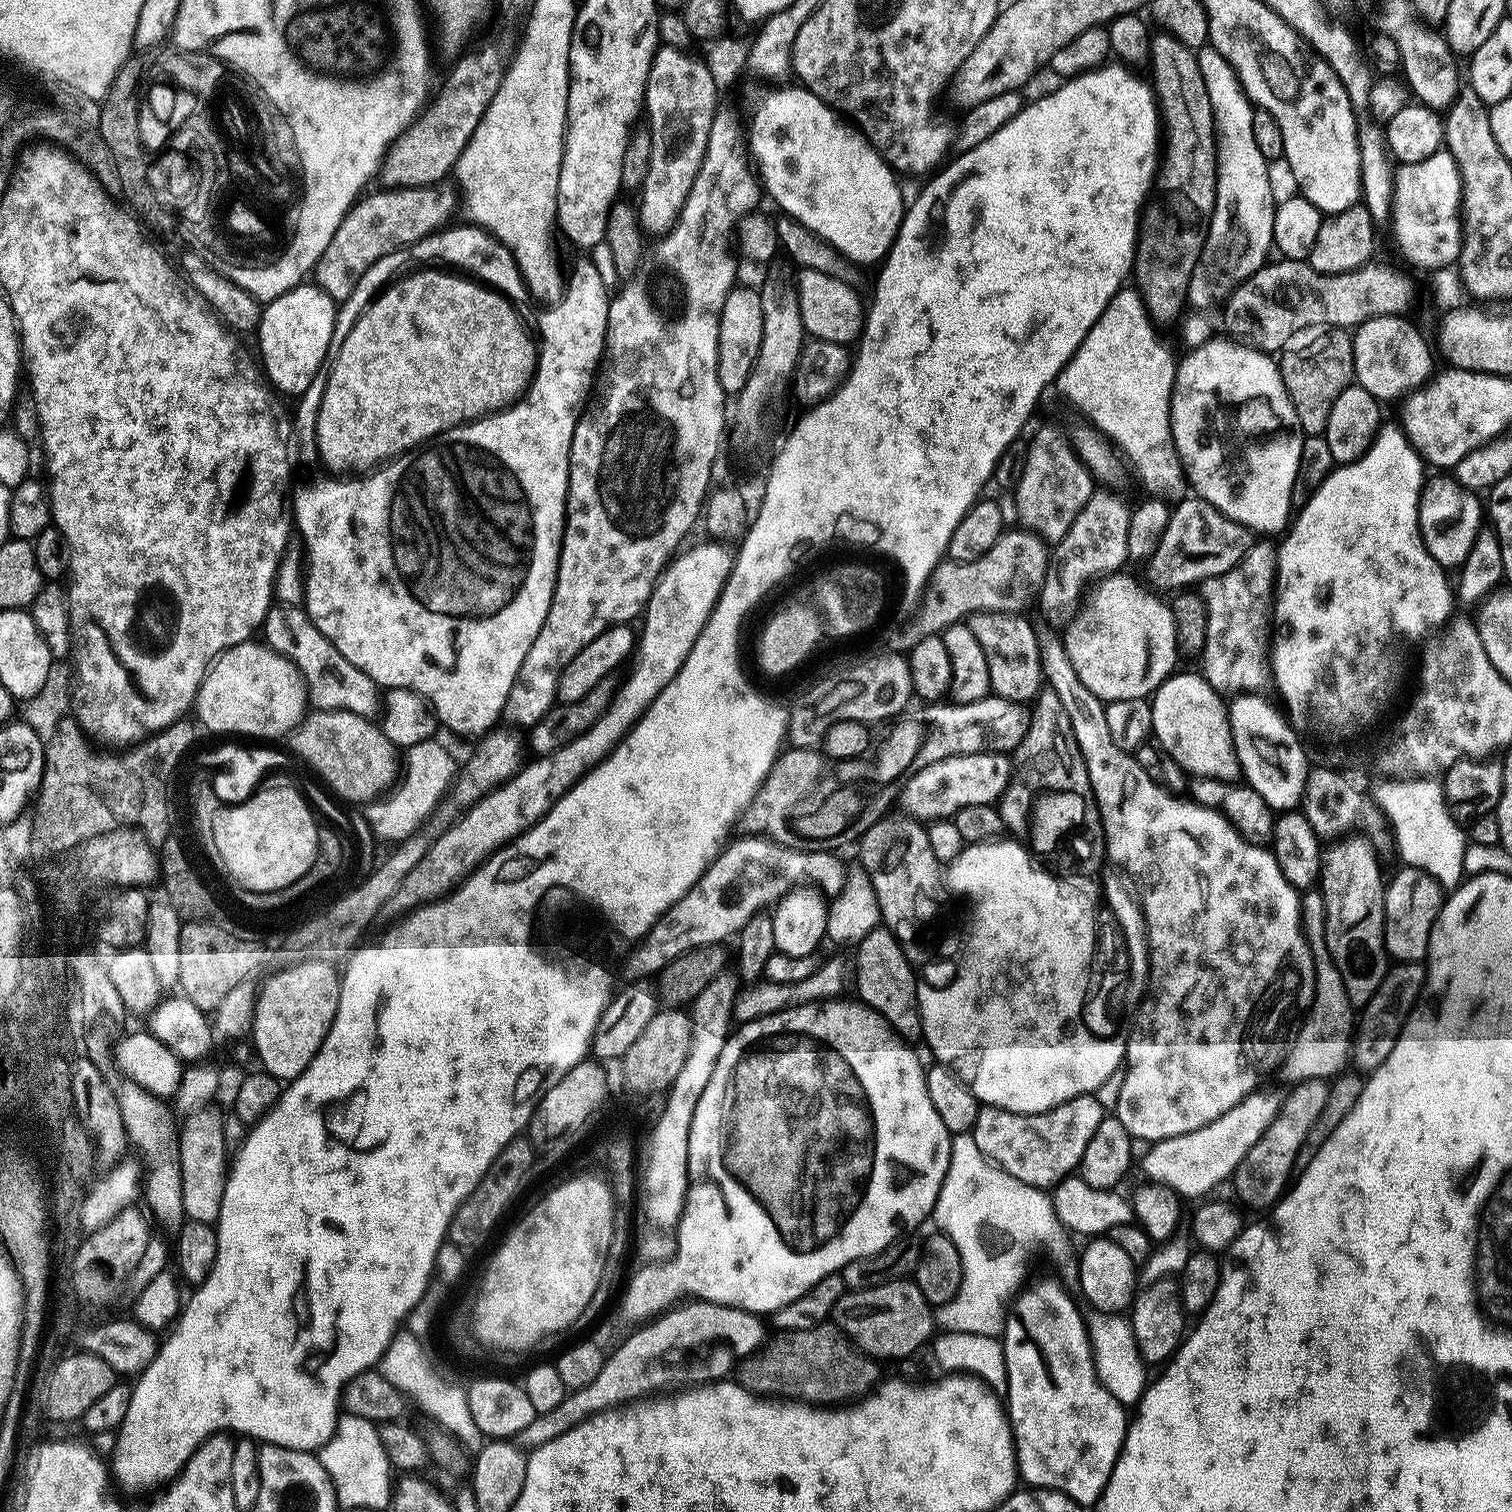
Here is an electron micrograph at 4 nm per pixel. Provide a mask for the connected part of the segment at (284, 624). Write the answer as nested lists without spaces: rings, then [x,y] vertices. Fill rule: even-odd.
[[[273,606],[269,608],[264,616],[262,625],[263,643],[269,648],[273,648],[280,655],[290,658],[292,664],[295,665],[296,671],[300,673],[301,680],[304,681],[304,687],[308,690],[308,699],[311,707],[316,710],[325,712],[353,712],[359,716],[371,717],[372,711],[377,711],[378,696],[376,700],[376,692],[378,686],[366,673],[358,670],[358,666],[354,666],[344,657],[334,645],[328,641],[326,634],[322,634],[322,630],[318,630],[318,626],[314,626],[314,622],[308,617],[307,611],[303,607],[287,607]]]

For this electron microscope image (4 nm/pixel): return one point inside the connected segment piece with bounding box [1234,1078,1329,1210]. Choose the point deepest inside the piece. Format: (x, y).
(1262, 1177)

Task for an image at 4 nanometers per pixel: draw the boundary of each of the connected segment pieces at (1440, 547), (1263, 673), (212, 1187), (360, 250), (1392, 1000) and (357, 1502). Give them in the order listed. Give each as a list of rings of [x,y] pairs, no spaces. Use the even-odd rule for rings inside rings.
[[[1440,474],[1437,480],[1429,479],[1420,493],[1420,536],[1432,557],[1437,560],[1445,570],[1459,569],[1476,541],[1477,532],[1481,531],[1480,516],[1482,520],[1482,504],[1475,500],[1477,498],[1471,491],[1460,487],[1455,479]]]
[[[1253,543],[1249,547],[1245,557],[1240,563],[1235,564],[1233,568],[1226,573],[1224,576],[1215,576],[1209,580],[1203,581],[1202,584],[1202,597],[1204,599],[1205,610],[1208,612],[1208,629],[1206,630],[1204,645],[1202,649],[1202,657],[1204,656],[1204,669],[1202,669],[1202,675],[1205,680],[1208,681],[1208,685],[1211,688],[1215,688],[1217,692],[1221,694],[1227,694],[1227,692],[1232,692],[1231,694],[1239,693],[1243,690],[1248,694],[1260,694],[1263,693],[1263,688],[1270,684],[1270,668],[1266,661],[1266,640],[1264,640],[1260,635],[1263,634],[1264,628],[1263,624],[1266,624],[1266,613],[1270,608],[1270,597],[1274,592],[1274,552],[1273,549],[1263,548],[1262,545]]]
[[[201,1110],[193,1113],[184,1130],[179,1131],[180,1146],[182,1206],[184,1215],[189,1221],[215,1225],[220,1219],[220,1207],[224,1197],[224,1182],[226,1179],[226,1151],[223,1146],[221,1113]]]
[[[440,186],[389,187],[388,192],[376,192],[373,196],[357,199],[344,215],[338,230],[334,230],[330,246],[326,246],[326,250],[322,250],[322,258],[318,258],[314,269],[315,287],[321,288],[333,302],[350,298],[350,294],[354,294],[354,286],[358,286],[358,278],[362,278],[378,258],[411,249],[423,236],[431,236],[443,229],[449,223],[448,215],[456,204],[456,196],[442,189]]]
[[[1397,963],[1389,967],[1374,998],[1370,998],[1370,1002],[1366,1002],[1359,1009],[1358,1019],[1354,1024],[1354,1039],[1350,1044],[1350,1060],[1361,1073],[1370,1074],[1378,1066],[1382,1066],[1382,1062],[1386,1062],[1390,1050],[1394,1050],[1394,1042],[1398,1042],[1409,1014],[1417,1007],[1424,991],[1425,979],[1426,968],[1423,963]]]
[[[341,1415],[336,1430],[319,1449],[318,1459],[332,1479],[339,1507],[384,1508],[390,1504],[394,1491],[393,1477],[388,1477],[390,1465],[385,1443],[380,1440],[380,1429],[373,1421],[361,1416]]]

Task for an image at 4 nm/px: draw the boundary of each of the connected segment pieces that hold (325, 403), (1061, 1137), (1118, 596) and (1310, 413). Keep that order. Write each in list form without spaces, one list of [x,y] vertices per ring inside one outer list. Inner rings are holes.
[[[448,270],[440,271],[444,272],[416,272],[413,276],[401,275],[395,282],[389,283],[372,301],[372,312],[368,312],[368,316],[362,316],[358,321],[356,332],[348,336],[348,344],[343,344],[342,350],[334,353],[334,359],[331,361],[332,369],[330,364],[326,372],[328,378],[326,390],[322,394],[322,402],[316,415],[316,451],[319,459],[321,461],[324,459],[324,464],[328,467],[325,469],[336,474],[367,473],[397,456],[404,455],[405,452],[419,449],[435,441],[437,436],[441,436],[451,428],[459,428],[461,424],[478,420],[481,416],[487,416],[515,404],[531,385],[532,375],[536,373],[538,344],[533,337],[532,340],[528,337],[519,314],[508,305],[511,304],[509,297],[475,279],[465,278]]]
[[[1092,1094],[1075,1096],[1045,1112],[1011,1112],[982,1106],[971,1134],[985,1160],[1018,1178],[1018,1182],[1048,1190],[1079,1169],[1082,1154],[1086,1154],[1086,1146],[1105,1115],[1106,1109]]]
[[[1113,574],[1103,577],[1096,598],[1089,604],[1088,610],[1071,621],[1067,629],[1068,637],[1062,644],[1070,662],[1074,666],[1074,674],[1098,699],[1105,702],[1122,699],[1148,698],[1156,689],[1173,675],[1178,655],[1175,619],[1167,603],[1159,600],[1147,587],[1142,588],[1135,580],[1125,574]]]
[[[1331,326],[1303,328],[1300,332],[1294,333],[1278,353],[1280,377],[1288,391],[1288,399],[1292,401],[1294,414],[1298,414],[1300,430],[1305,437],[1319,437],[1323,433],[1326,422],[1330,418],[1330,406],[1334,406],[1334,398],[1338,398],[1338,394],[1342,394],[1342,390],[1353,383],[1354,354],[1352,353],[1352,337],[1353,333],[1351,331],[1342,328]]]

